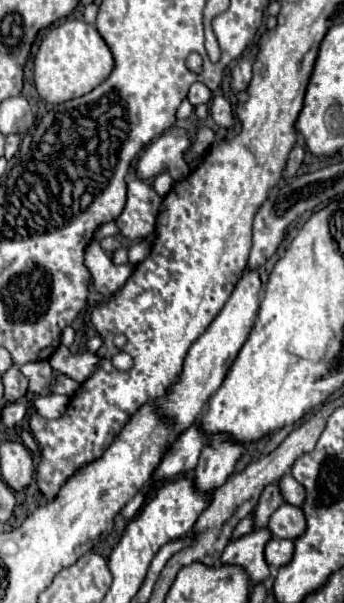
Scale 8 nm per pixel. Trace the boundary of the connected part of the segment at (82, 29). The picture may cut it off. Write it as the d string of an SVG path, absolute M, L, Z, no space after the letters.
M66 19L48 29L34 57L34 83L40 97L52 105L82 97L98 87L112 71L114 59L98 35L94 25L88 25L80 19Z

